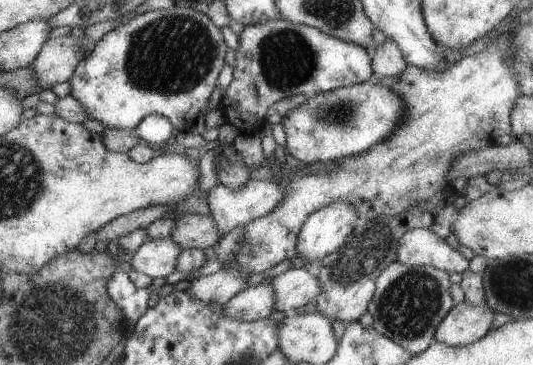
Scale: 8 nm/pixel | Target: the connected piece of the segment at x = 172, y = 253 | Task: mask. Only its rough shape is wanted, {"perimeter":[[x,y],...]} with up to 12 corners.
{"perimeter":[[146,239],[131,269],[158,283],[175,271],[182,249],[171,239]]}

